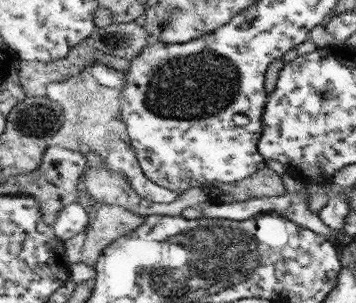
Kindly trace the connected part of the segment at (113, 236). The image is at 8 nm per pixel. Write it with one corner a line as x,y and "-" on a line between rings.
101,204
92,214
90,229
85,230
86,240
80,252
80,262
94,266
110,243
128,235
144,223
145,216
126,208

